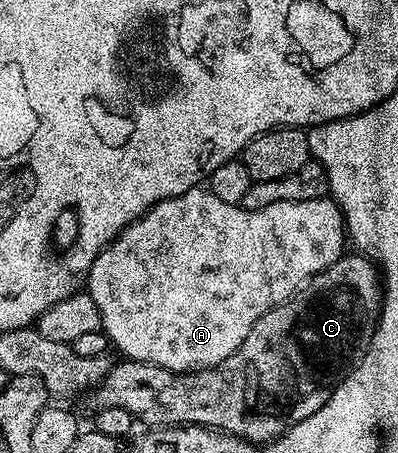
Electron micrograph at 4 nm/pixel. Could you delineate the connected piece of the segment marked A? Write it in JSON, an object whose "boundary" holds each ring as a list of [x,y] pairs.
{"boundary":[[[197,186],[191,188],[186,194],[158,202],[143,216],[137,218],[133,224],[129,224],[111,244],[107,244],[92,263],[92,269],[88,271],[86,290],[94,298],[94,306],[98,306],[100,326],[108,336],[109,345],[113,349],[117,348],[121,352],[119,354],[121,357],[153,364],[171,372],[198,372],[201,368],[218,366],[218,362],[230,358],[230,354],[234,354],[238,346],[246,342],[246,334],[250,334],[254,322],[258,322],[262,314],[274,310],[282,302],[295,296],[313,276],[326,270],[334,262],[338,262],[345,252],[344,215],[340,213],[340,208],[331,198],[303,200],[302,202],[274,202],[270,206],[252,212],[240,204],[222,202],[222,198],[218,198],[207,187]]]}

